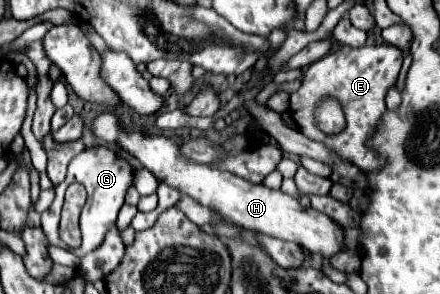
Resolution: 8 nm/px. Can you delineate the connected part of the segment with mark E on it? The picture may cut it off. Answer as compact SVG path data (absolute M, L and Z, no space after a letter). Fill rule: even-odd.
M341 46L339 50L323 56L323 60L317 60L307 68L307 72L303 74L301 88L291 94L289 114L295 120L303 136L325 144L333 154L337 154L345 162L355 164L359 170L373 172L381 168L381 160L377 160L377 156L373 156L373 152L365 148L365 140L369 138L369 132L373 132L381 114L387 110L385 92L389 86L395 84L399 70L401 70L401 50L399 48L393 48L393 46L343 48ZM327 94L335 96L341 102L345 120L347 120L347 126L335 136L325 136L323 132L319 132L313 120L313 110L315 110L317 100Z

